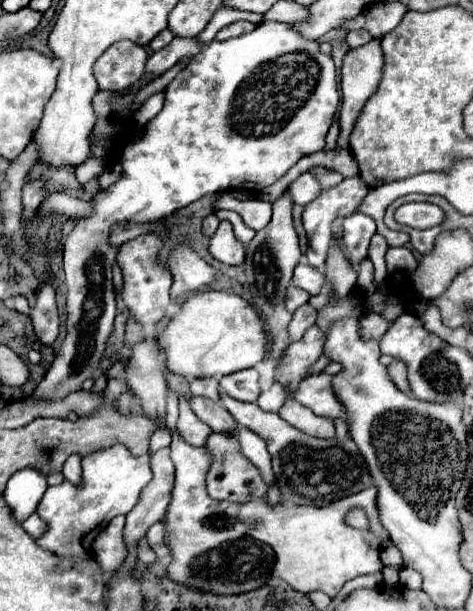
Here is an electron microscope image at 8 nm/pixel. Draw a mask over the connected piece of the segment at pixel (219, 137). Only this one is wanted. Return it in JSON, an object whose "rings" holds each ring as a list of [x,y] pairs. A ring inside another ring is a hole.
{"rings":[[[261,22],[253,32],[249,34],[243,34],[243,36],[237,36],[237,38],[229,38],[225,42],[219,42],[219,40],[213,40],[209,46],[205,46],[205,50],[201,54],[197,54],[195,58],[189,60],[187,68],[167,86],[167,92],[165,92],[165,104],[163,104],[163,110],[155,116],[155,120],[151,120],[145,128],[145,134],[143,134],[143,140],[139,142],[131,142],[123,148],[123,152],[119,154],[119,162],[123,166],[123,172],[119,176],[119,180],[115,184],[111,184],[107,190],[101,190],[95,198],[89,200],[91,204],[91,214],[87,214],[87,218],[73,218],[73,230],[67,234],[65,238],[65,250],[63,250],[63,266],[65,266],[65,276],[67,276],[67,338],[63,340],[63,346],[51,366],[51,370],[45,374],[45,378],[41,380],[41,384],[35,388],[33,392],[33,398],[45,398],[45,400],[61,400],[65,398],[69,392],[75,392],[75,390],[81,390],[81,382],[87,380],[91,376],[91,372],[99,366],[99,360],[103,356],[103,350],[105,350],[105,342],[107,342],[107,336],[111,334],[113,330],[113,318],[115,318],[115,288],[113,288],[113,264],[117,260],[117,252],[119,252],[119,246],[111,244],[109,236],[111,236],[111,230],[113,226],[119,226],[119,224],[143,224],[143,222],[155,222],[155,220],[161,220],[163,216],[171,214],[173,210],[179,210],[195,200],[199,200],[201,196],[205,194],[211,194],[211,192],[227,192],[227,190],[237,190],[237,188],[243,188],[247,190],[249,194],[259,194],[265,186],[271,186],[275,180],[279,180],[291,166],[297,164],[299,158],[303,156],[309,156],[317,150],[323,150],[325,148],[325,136],[327,136],[327,130],[329,130],[329,124],[331,124],[331,118],[339,106],[339,92],[335,88],[335,66],[333,66],[333,60],[331,56],[327,54],[321,54],[319,52],[319,44],[313,42],[313,40],[305,40],[301,38],[299,34],[295,34],[291,30],[291,26],[277,26],[277,24],[265,24]]]}

